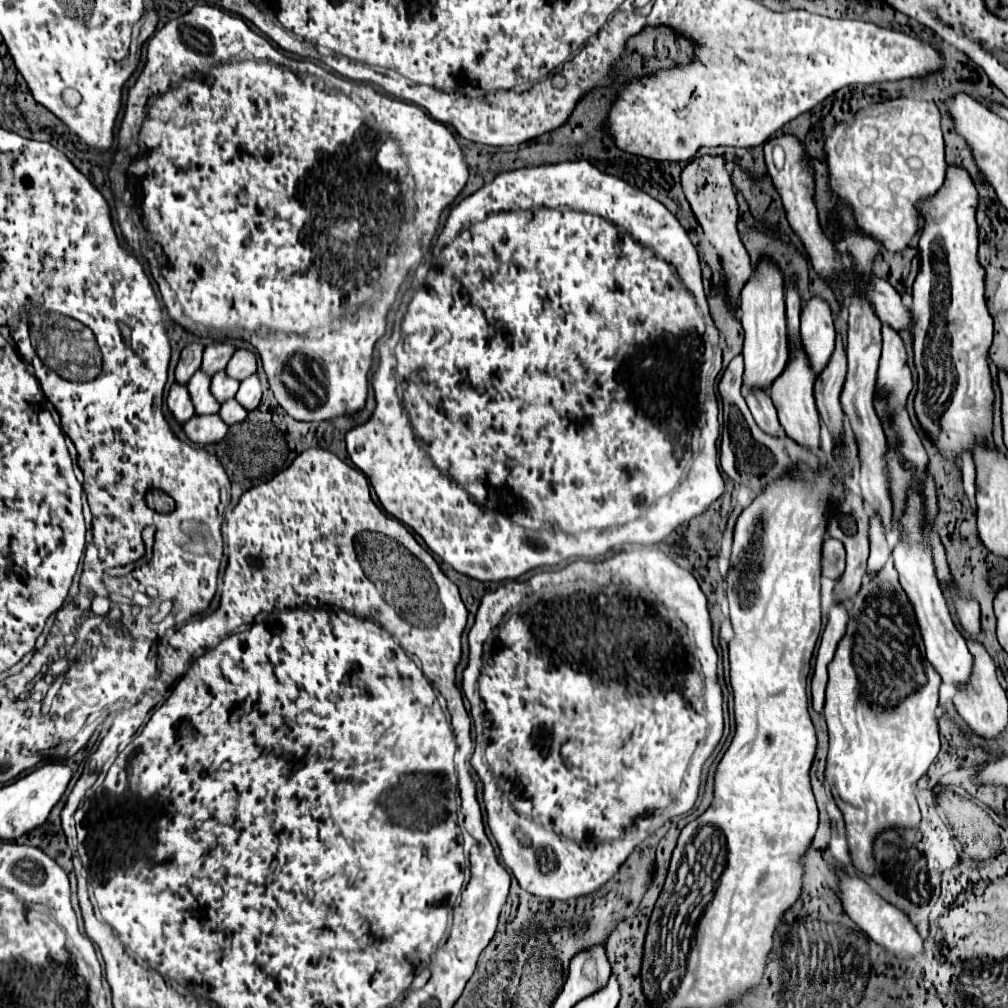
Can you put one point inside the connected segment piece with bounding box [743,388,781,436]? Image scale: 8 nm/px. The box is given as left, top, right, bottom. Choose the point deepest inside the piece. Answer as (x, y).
(760, 404)

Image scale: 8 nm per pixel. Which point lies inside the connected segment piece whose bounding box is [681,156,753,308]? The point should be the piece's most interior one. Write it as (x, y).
(707, 184)

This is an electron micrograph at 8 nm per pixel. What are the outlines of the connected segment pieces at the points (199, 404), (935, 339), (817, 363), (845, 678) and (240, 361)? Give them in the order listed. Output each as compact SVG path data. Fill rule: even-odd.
M197 370L195 376L191 378L191 382L187 384L191 402L195 406L195 414L199 414L199 416L209 416L209 414L219 412L219 404L217 404L217 400L213 400L213 396L209 392L209 384L211 384L211 378L201 376L201 370Z
M949 164L945 172L945 182L941 190L929 200L919 200L917 210L921 212L925 226L919 238L919 258L921 268L913 284L913 304L911 312L915 316L913 332L913 350L915 350L915 366L919 372L919 390L915 396L915 412L921 426L933 438L933 442L945 454L961 456L963 450L973 450L973 444L991 440L993 430L993 388L991 374L987 366L987 354L993 338L993 318L987 312L983 298L983 282L985 270L977 260L977 244L979 244L979 228L975 222L975 212L979 204L977 188L969 176L969 172L957 164Z
M809 298L801 308L801 342L815 374L825 368L835 346L835 328L831 306L821 298Z
M889 562L879 572L875 572L873 576L865 574L865 582L863 582L861 590L855 594L853 606L849 610L849 624L847 624L845 636L837 644L835 658L829 664L829 682L827 682L827 692L825 692L827 698L825 698L825 710L823 710L825 720L827 720L827 728L829 728L829 756L827 756L825 778L831 784L831 794L833 794L835 802L837 802L837 806L843 812L843 818L845 818L845 836L847 836L847 842L849 842L851 860L863 874L877 872L877 866L873 864L873 858L871 858L871 848L873 848L873 840L877 836L877 830L885 830L887 826L917 826L919 820L921 820L919 806L917 806L917 800L915 800L915 784L927 772L927 768L931 766L931 762L935 760L935 756L939 752L939 726L937 726L939 684L941 684L941 676L937 674L933 664L925 658L925 646L923 646L923 638L921 638L917 620L915 620L913 604L909 602L905 590L899 584L899 576L897 576L895 566Z
M239 348L239 350L233 354L233 358L229 360L227 368L225 368L227 376L231 376L231 378L235 378L235 380L239 380L239 382L243 382L247 376L255 374L255 370L257 370L255 354L253 354L251 350L247 350L247 348Z

